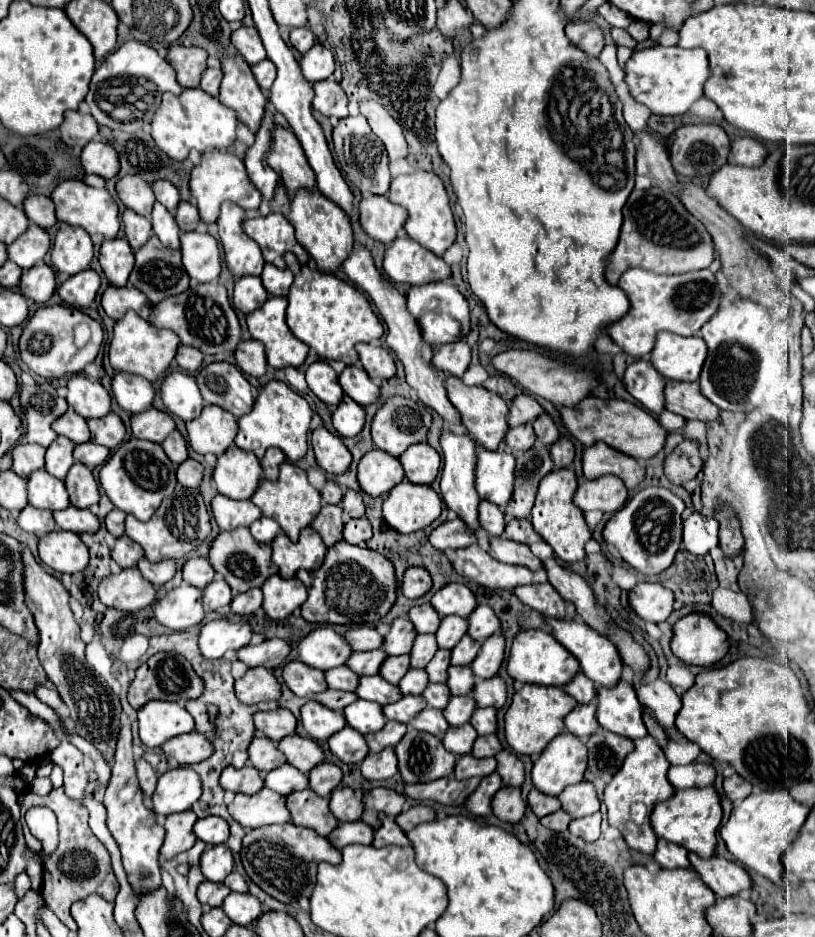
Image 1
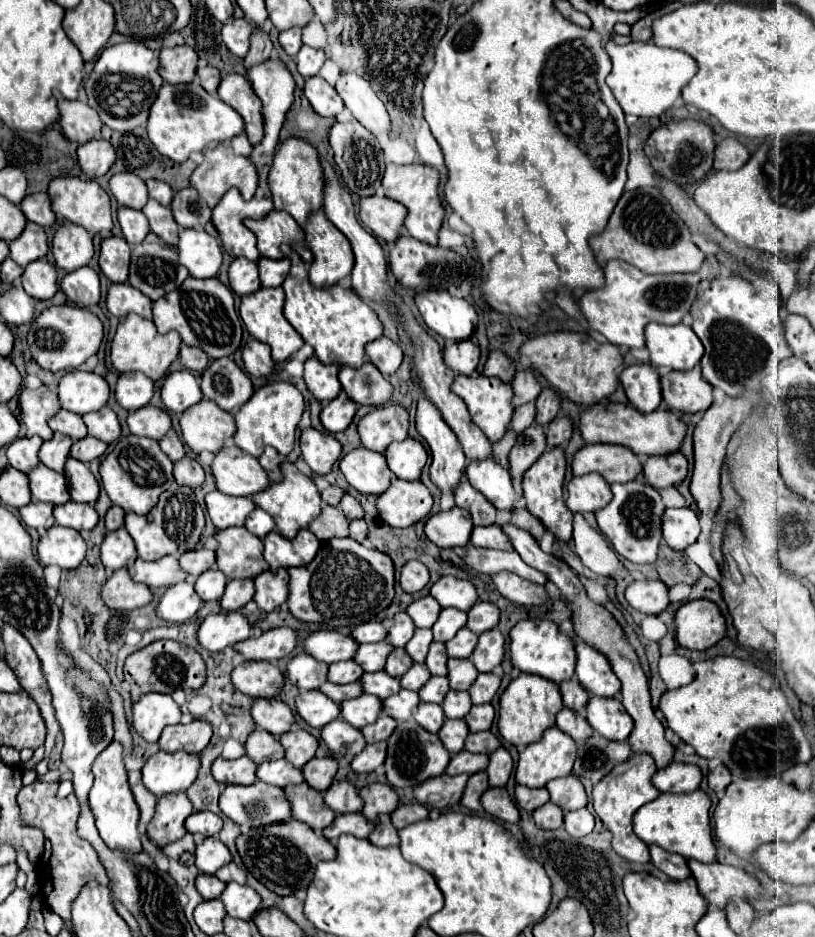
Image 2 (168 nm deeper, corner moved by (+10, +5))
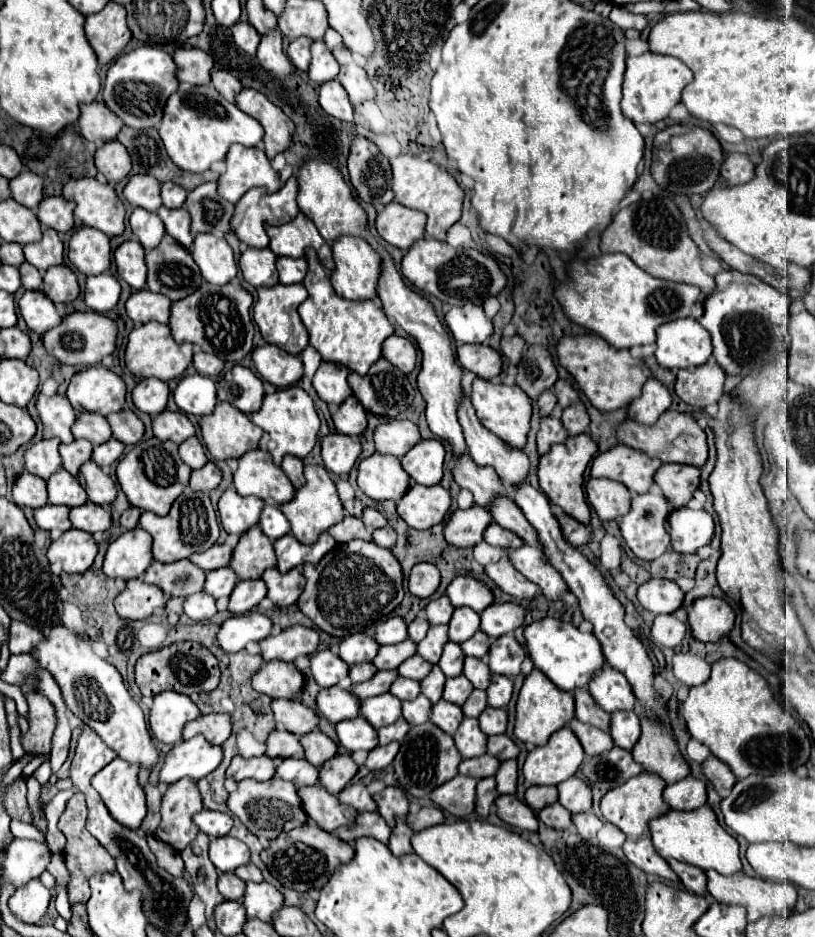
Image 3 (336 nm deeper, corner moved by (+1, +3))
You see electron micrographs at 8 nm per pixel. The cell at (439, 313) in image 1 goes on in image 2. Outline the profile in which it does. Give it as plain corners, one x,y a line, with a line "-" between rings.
420,291
414,303
426,327
448,341
464,341
472,335
478,315
476,309
448,291

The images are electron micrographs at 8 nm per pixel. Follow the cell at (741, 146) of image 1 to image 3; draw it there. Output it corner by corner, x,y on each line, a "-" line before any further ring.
729,153
721,167
721,177
729,185
741,185
741,183
747,183
749,179
753,179
753,171
755,171
755,165
749,161
747,155

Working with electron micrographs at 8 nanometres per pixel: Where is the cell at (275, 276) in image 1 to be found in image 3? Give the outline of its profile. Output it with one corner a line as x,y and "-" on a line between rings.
279,257
277,259
277,271
279,271
279,281
285,285
291,283
301,283
305,273
307,273
307,261
301,259
289,259
289,257

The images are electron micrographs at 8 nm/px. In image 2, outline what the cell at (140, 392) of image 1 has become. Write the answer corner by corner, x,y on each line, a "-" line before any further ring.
122,373
116,383
116,401
128,409
136,411
152,399
154,393
154,381
148,379
144,373

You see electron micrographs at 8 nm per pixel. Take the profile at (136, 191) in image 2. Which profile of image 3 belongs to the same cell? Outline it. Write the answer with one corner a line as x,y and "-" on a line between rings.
133,175
125,185
123,195
133,207
157,211
161,207
159,189
161,189
161,183
153,175

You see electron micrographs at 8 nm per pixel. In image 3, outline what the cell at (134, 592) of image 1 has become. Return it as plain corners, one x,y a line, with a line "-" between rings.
141,579
127,581
127,589
117,595
115,609
123,619
147,619
155,609
165,607
165,595
155,585
147,585

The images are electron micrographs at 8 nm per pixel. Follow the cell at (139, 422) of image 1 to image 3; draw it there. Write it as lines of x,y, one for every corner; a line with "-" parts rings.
165,409
163,413
159,413
153,419
153,433
161,441
173,441
173,443
181,445
185,439
195,435
195,427
191,425
191,421
187,419
185,413
181,413
181,411
173,413
173,411

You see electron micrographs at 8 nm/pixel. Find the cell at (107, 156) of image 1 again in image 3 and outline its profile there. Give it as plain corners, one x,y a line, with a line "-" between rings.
109,141
97,149
95,165
97,171
107,177
107,181
119,183
131,171
131,157
119,141

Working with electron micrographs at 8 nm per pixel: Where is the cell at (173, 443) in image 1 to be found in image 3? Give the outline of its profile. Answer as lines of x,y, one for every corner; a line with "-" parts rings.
191,437
179,445
179,457
191,467
191,469
201,469
207,463
207,455
203,445
199,443
197,437

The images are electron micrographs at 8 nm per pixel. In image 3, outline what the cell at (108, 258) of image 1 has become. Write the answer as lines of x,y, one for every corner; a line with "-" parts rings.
125,241
115,251
115,265
121,279
125,279
135,291
145,287
147,265
145,251
139,241

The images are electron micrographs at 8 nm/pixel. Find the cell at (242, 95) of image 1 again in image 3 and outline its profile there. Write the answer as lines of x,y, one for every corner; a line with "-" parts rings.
243,89
237,95
237,107
263,125
263,129
265,129
263,145
265,145
265,153
269,159
273,159
277,153
283,153
285,149
289,149
293,133
295,133
295,125
263,93
259,93
255,89

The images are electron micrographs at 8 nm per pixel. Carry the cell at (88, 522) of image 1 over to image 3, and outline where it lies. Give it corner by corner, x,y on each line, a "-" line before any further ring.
87,501
81,507
73,507
69,513
69,519
75,529
99,533
99,531
107,531
111,527
111,509

